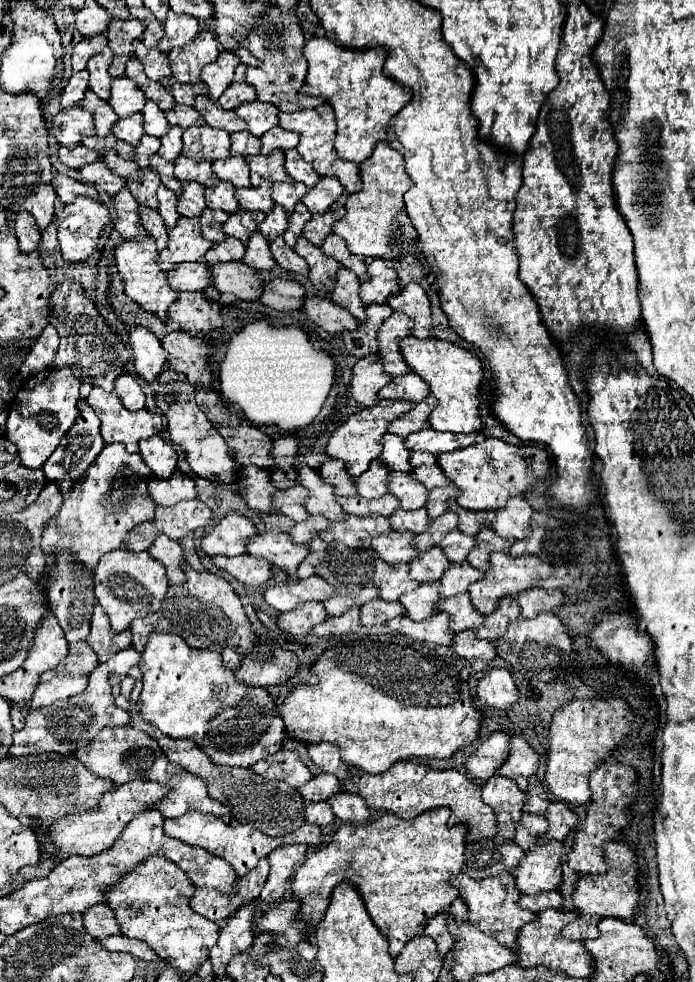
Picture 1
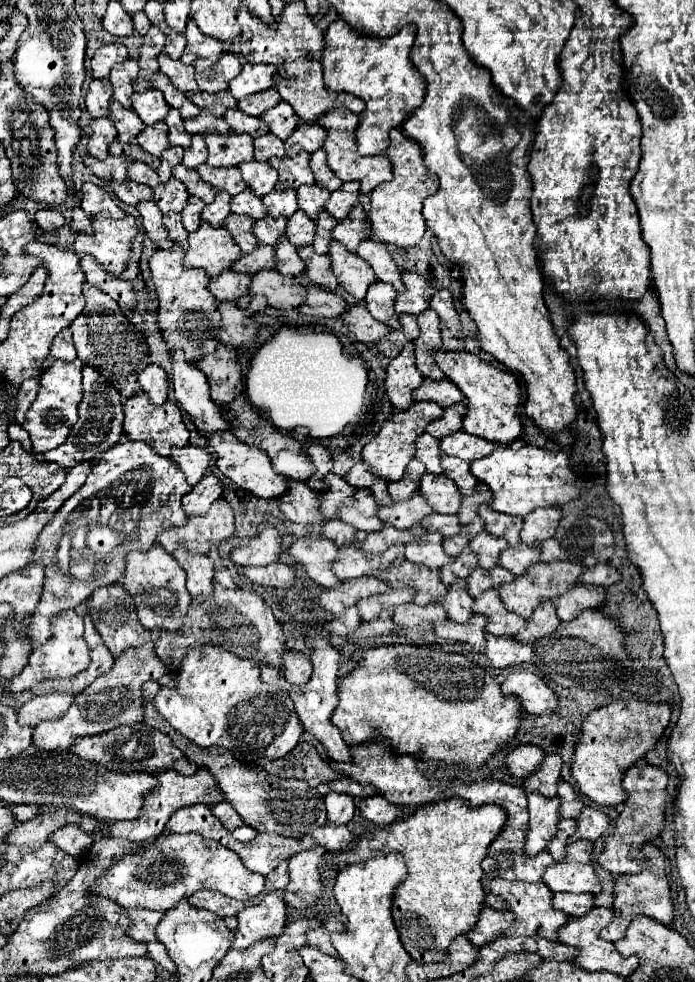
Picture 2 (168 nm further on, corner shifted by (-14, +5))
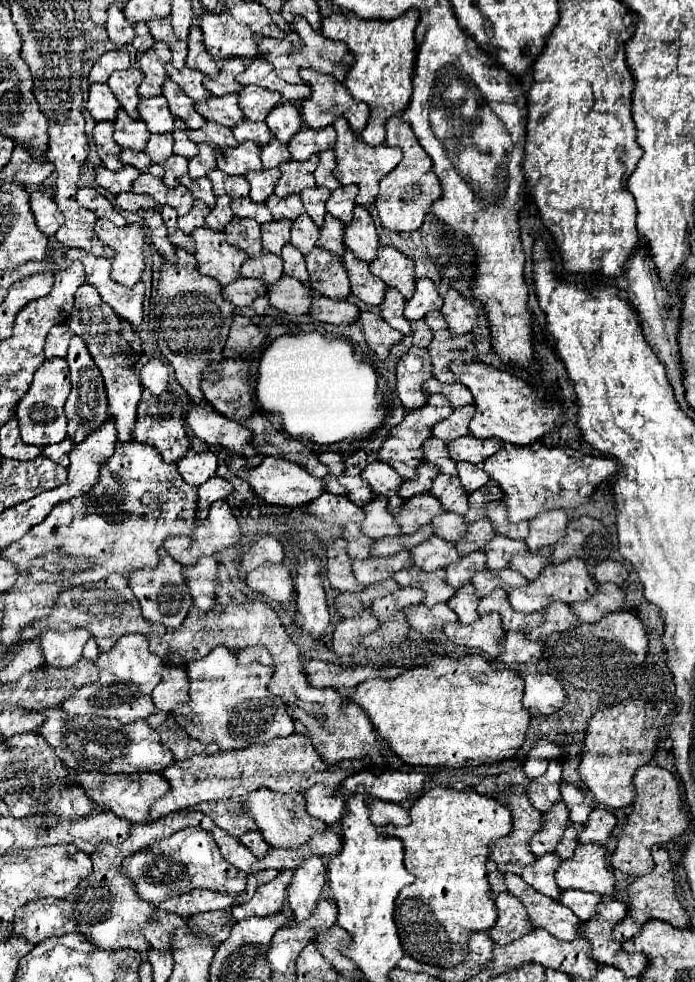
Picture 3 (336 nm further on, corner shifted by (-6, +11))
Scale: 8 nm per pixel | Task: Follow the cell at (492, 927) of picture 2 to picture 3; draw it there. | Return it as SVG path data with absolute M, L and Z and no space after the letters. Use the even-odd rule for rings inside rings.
M500 893L496 897L496 915L496 925L486 933L498 945L506 945L532 929L530 921L526 919L526 907L522 907L522 903L510 893Z

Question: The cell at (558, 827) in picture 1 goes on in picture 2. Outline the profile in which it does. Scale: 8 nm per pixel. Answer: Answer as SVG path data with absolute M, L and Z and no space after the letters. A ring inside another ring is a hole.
M586 807L582 811L582 817L576 821L578 829L576 833L570 837L570 841L578 841L578 839L588 839L588 841L596 841L600 839L606 829L610 827L610 819L608 815L604 815L600 809L594 807Z

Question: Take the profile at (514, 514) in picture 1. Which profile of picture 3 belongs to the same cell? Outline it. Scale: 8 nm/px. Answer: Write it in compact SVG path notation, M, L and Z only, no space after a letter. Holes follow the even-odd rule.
M564 509L542 511L530 523L530 533L526 537L526 545L530 551L540 551L544 547L552 547L562 539L568 523L568 513Z

